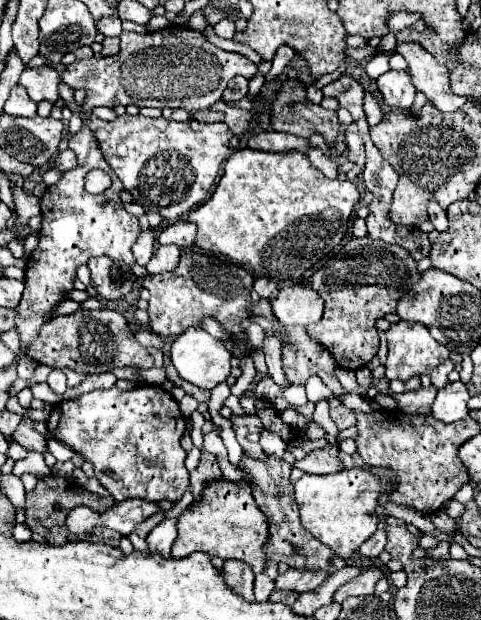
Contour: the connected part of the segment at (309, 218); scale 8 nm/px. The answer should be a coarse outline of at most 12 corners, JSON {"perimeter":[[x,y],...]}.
{"perimeter":[[237,149],[195,245],[291,283],[347,233],[353,181]]}

